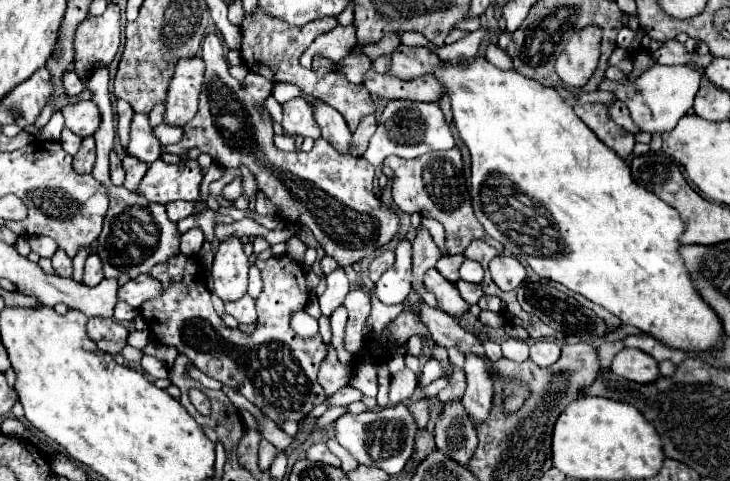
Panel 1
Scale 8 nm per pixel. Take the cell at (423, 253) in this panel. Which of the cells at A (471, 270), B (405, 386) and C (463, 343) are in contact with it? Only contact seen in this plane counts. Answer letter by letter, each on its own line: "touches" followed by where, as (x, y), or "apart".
A: apart
B: apart
C: touches (429, 305)

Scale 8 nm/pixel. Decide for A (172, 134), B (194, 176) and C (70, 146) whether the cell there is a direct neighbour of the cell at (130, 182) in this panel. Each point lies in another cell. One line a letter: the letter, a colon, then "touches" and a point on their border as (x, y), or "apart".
A: apart
B: touches (143, 177)
C: apart

